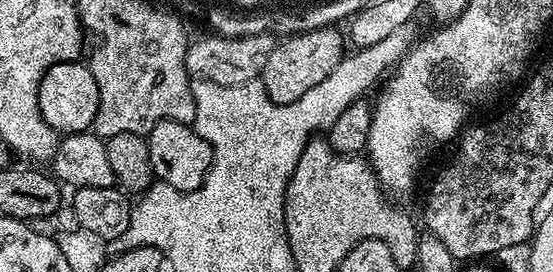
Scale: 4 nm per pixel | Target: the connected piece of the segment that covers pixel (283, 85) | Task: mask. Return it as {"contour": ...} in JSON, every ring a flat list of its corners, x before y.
{"contour":[[326,26,319,30,304,31,303,34,283,37,275,45,268,60,262,65,260,75,262,86,273,102,292,104,292,100,300,100,300,96,304,96,304,92,316,88,316,84,320,84,320,80,327,78,340,65,347,53,348,42,343,31,341,34,338,30,340,29,334,26]]}

